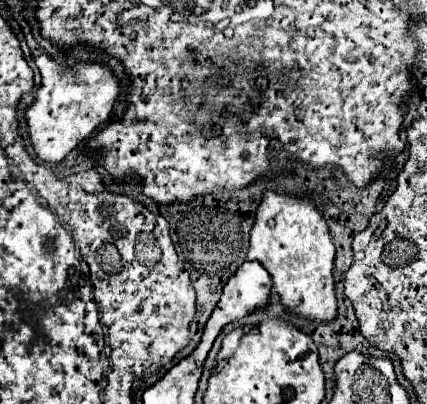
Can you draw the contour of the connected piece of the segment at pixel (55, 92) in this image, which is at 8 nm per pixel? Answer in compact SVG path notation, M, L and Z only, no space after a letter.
M45 53L36 56L34 61L41 74L41 87L33 105L25 111L25 119L37 155L45 161L59 163L109 119L121 95L121 83L113 75L113 69L103 63L75 61L63 71L63 63L57 63Z

